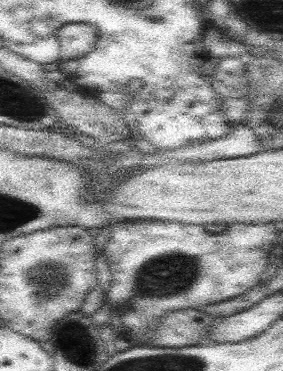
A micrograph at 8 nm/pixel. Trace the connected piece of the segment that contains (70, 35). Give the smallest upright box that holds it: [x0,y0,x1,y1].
[57,23,99,61]

